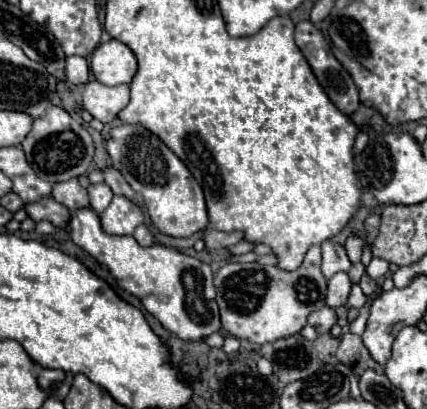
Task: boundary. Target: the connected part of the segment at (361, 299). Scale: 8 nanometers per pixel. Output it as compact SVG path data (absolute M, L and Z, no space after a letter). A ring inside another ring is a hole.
M353 284L350 292L350 298L346 302L346 310L352 308L360 309L367 301L367 296L364 295L358 284Z

